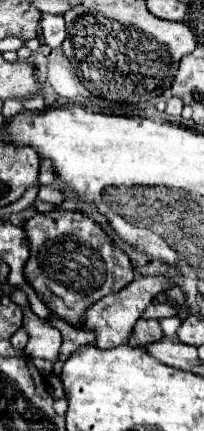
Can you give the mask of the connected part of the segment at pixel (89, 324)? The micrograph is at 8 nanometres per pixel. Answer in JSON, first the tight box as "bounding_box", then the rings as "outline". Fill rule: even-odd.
{"bounding_box":[81,273,173,349],"outline":[[[167,273],[163,277],[159,277],[159,275],[139,277],[131,285],[127,285],[127,289],[121,289],[119,293],[111,293],[107,297],[99,299],[95,305],[91,305],[85,313],[85,327],[81,327],[81,329],[95,333],[99,349],[111,349],[115,345],[123,345],[129,341],[129,335],[131,335],[137,319],[143,315],[145,307],[153,301],[155,295],[165,293],[165,289],[169,289],[169,287],[173,287],[173,281]]]}

